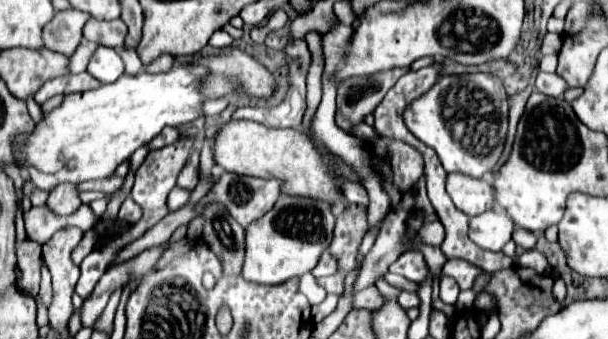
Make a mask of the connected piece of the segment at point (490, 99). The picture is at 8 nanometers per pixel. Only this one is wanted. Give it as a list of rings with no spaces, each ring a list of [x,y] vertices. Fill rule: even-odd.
[[[491,73],[441,75],[429,93],[405,109],[403,119],[419,141],[435,149],[447,173],[459,171],[475,179],[493,173],[503,155],[507,139],[507,93],[503,83]]]

